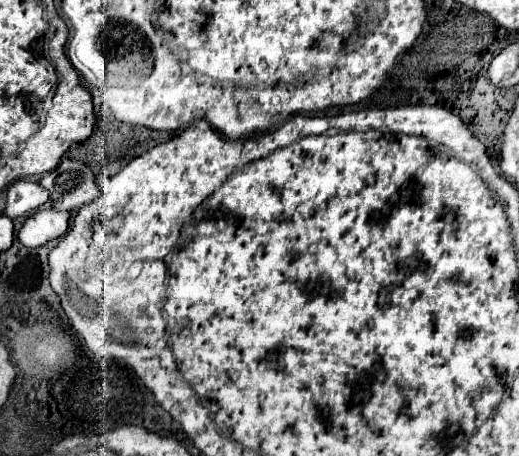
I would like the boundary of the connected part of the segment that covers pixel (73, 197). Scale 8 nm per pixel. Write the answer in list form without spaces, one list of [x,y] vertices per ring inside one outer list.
[[[62,159],[40,183],[48,189],[52,207],[58,211],[76,211],[100,195],[96,173],[78,159]]]

